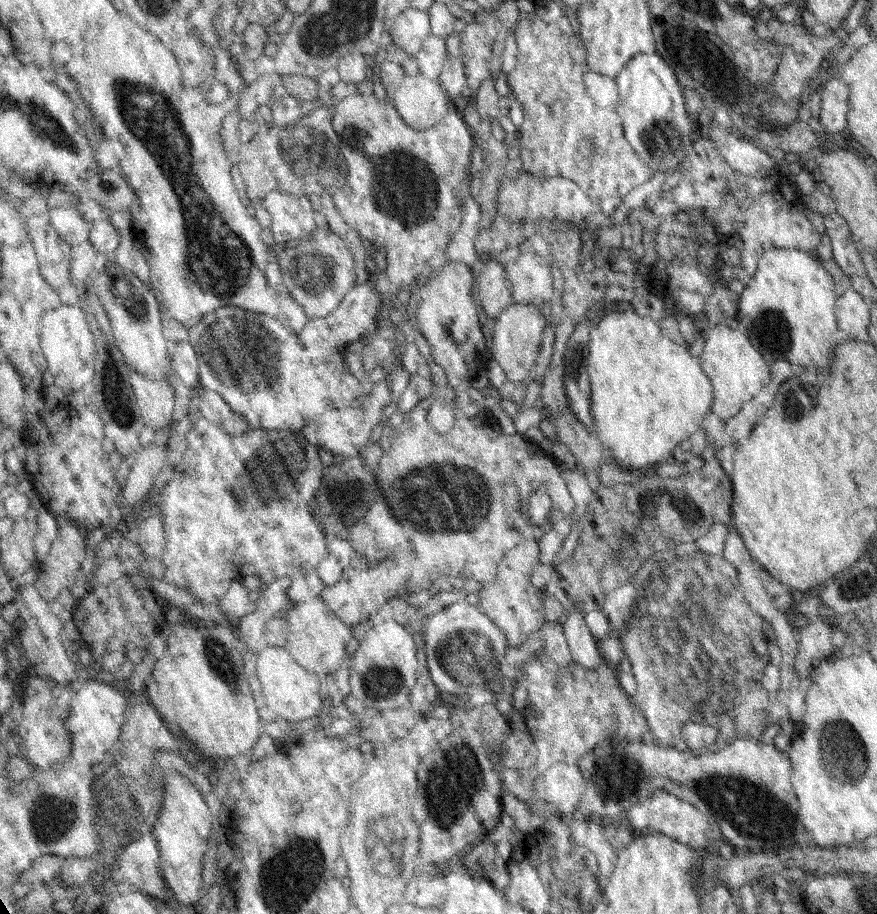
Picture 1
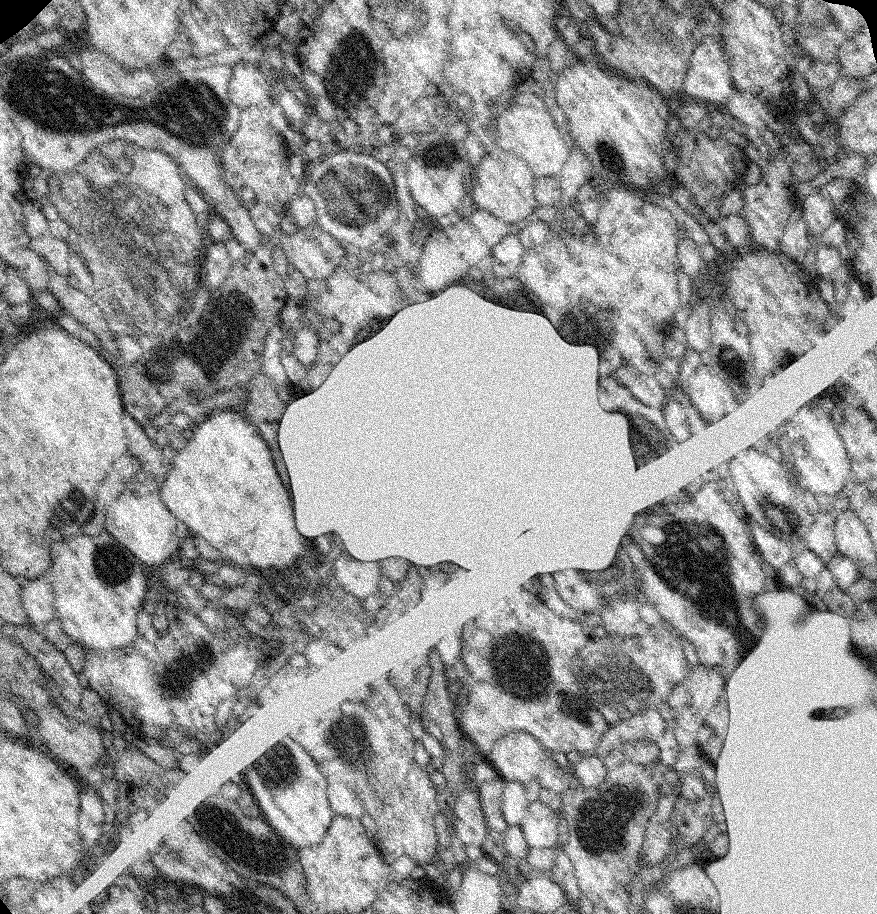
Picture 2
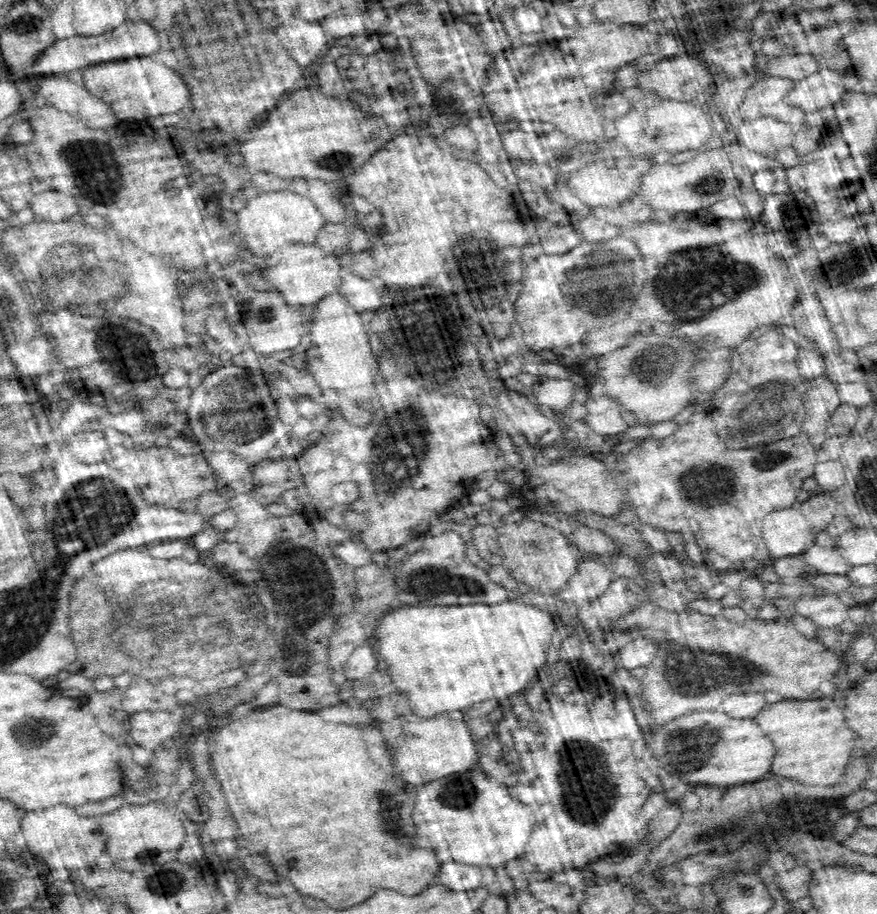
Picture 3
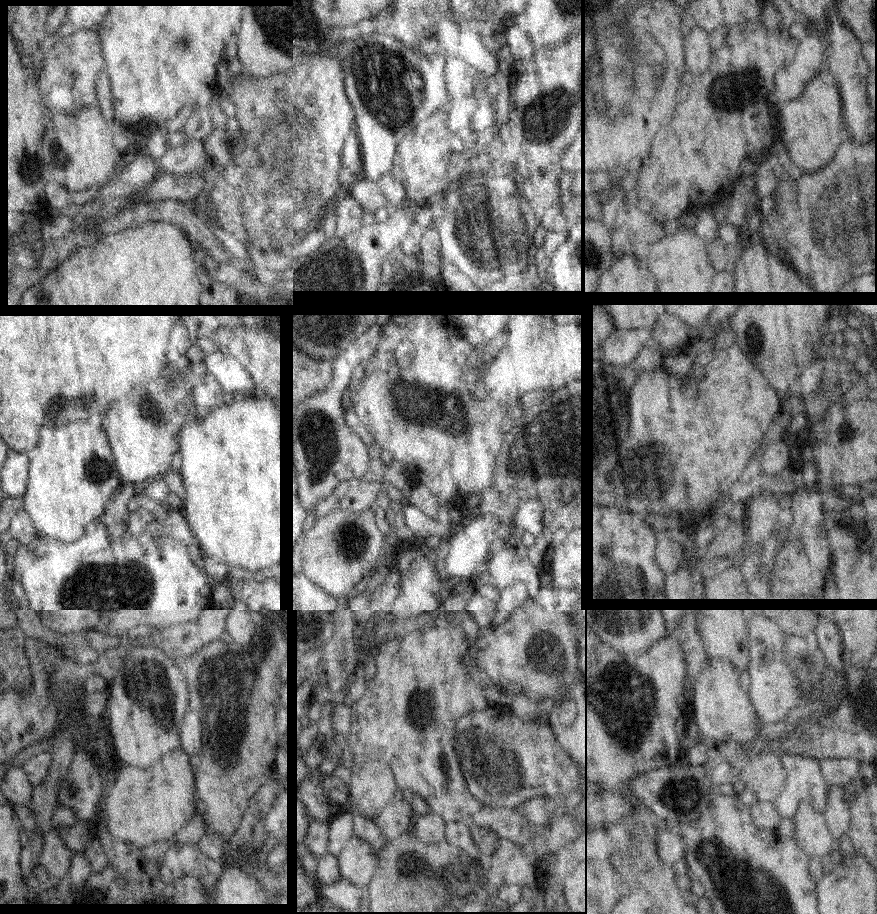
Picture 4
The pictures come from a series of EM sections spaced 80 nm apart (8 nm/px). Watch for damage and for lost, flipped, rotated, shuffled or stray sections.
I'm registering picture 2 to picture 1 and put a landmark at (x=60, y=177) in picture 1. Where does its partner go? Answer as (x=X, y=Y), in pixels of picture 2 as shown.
(x=858, y=614)

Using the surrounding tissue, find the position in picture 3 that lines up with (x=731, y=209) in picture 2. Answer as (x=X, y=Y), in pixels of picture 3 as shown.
(x=435, y=81)

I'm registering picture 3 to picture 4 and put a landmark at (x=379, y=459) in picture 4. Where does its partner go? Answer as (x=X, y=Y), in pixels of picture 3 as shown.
(x=446, y=520)

